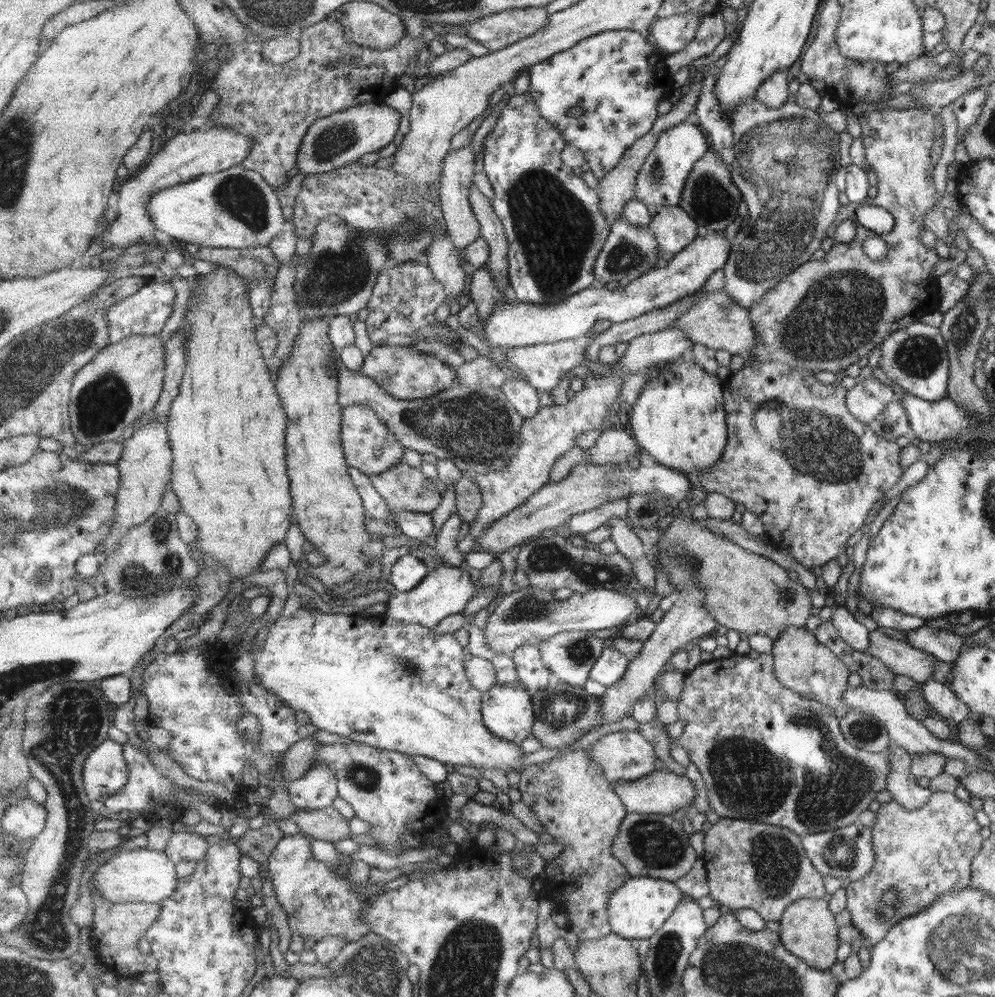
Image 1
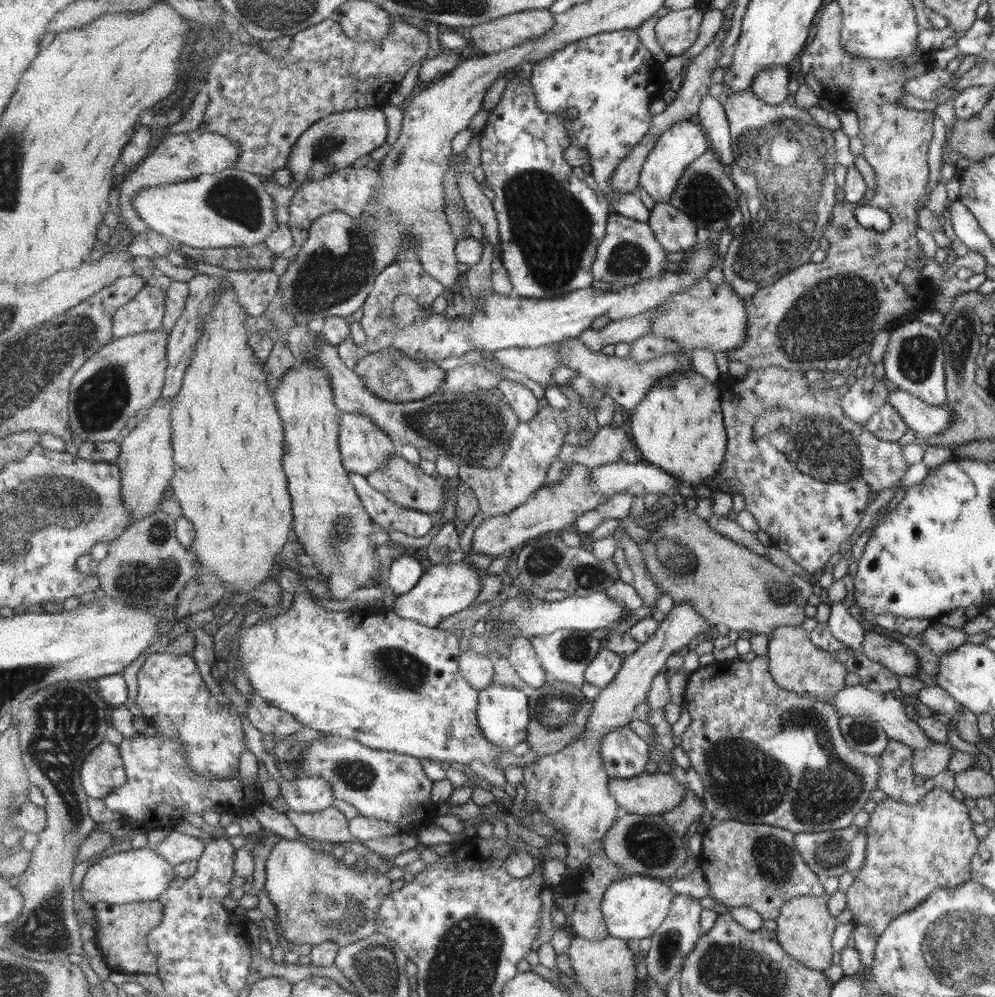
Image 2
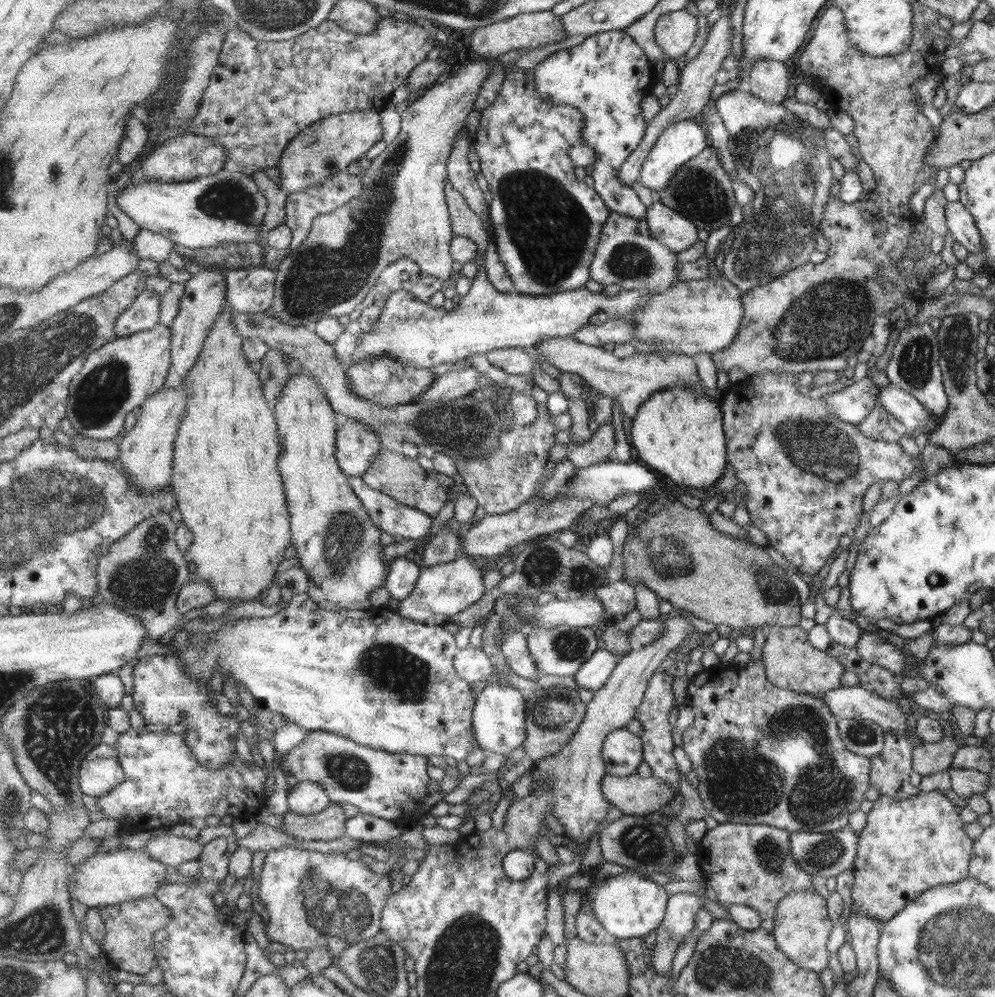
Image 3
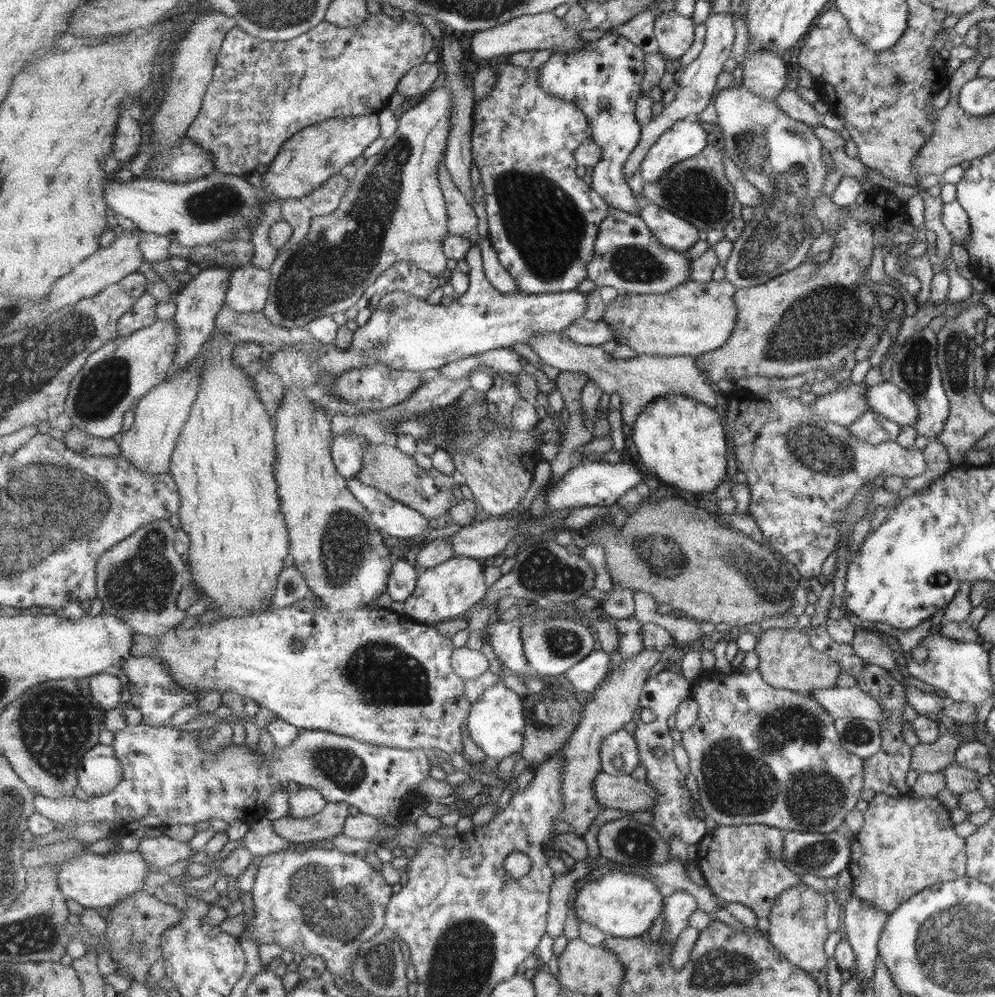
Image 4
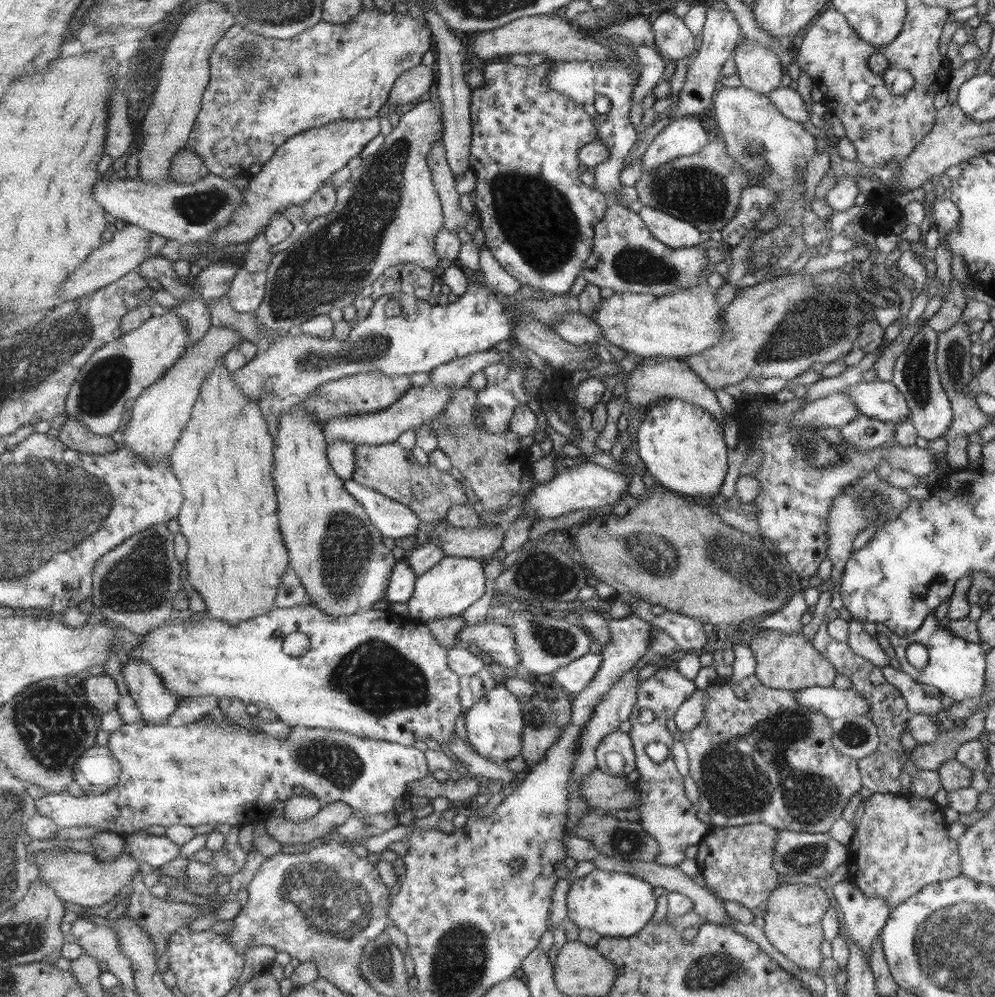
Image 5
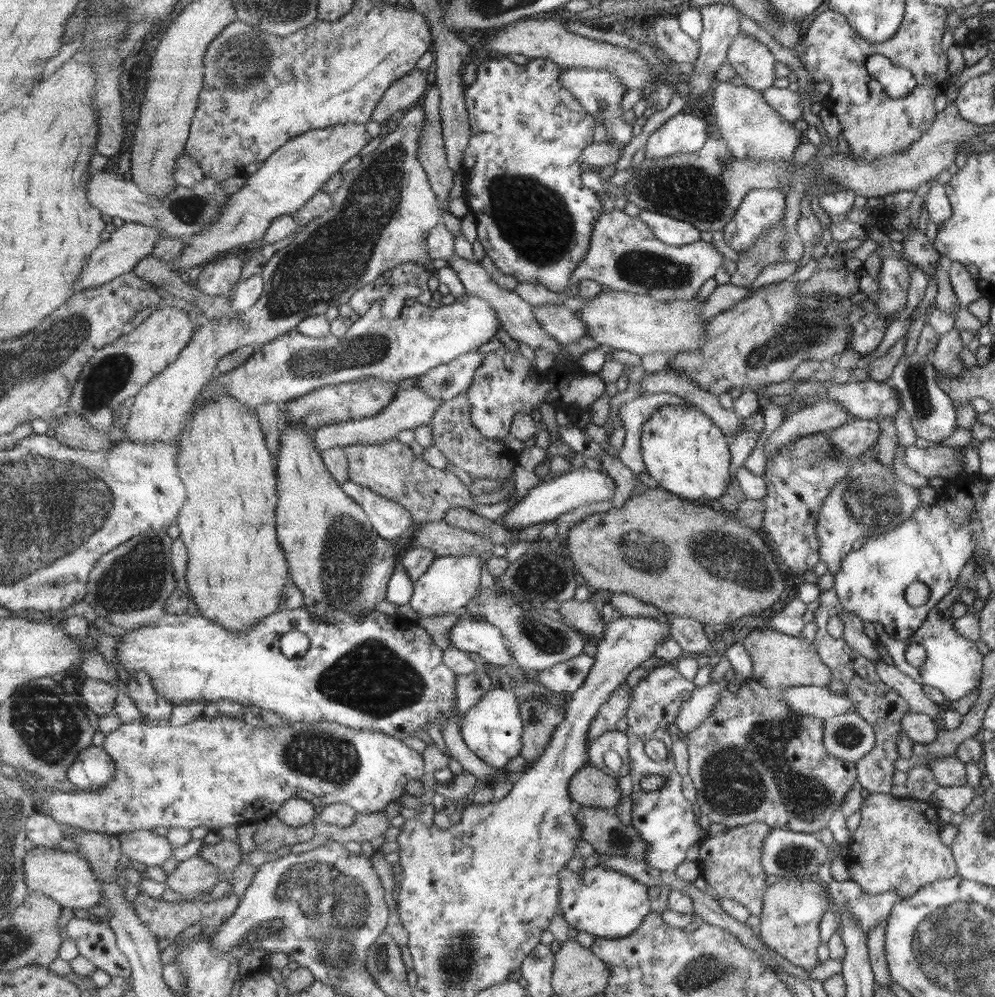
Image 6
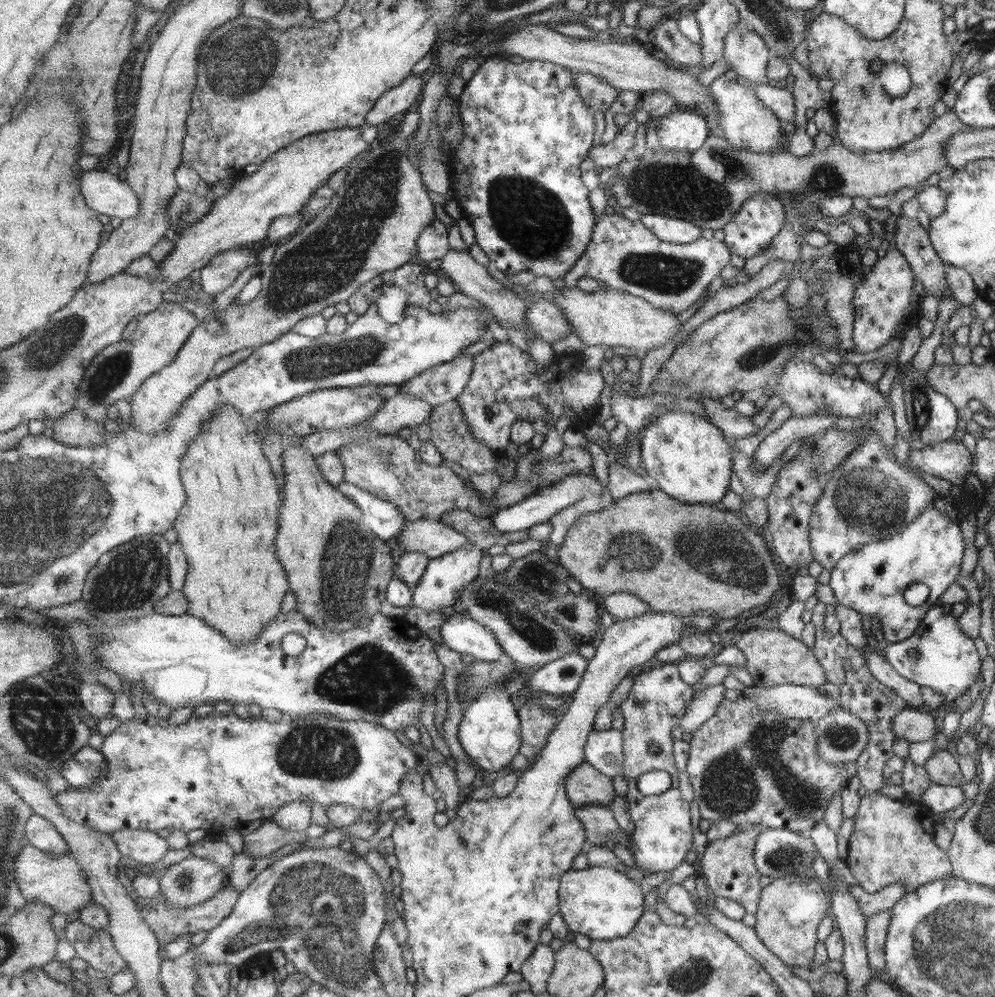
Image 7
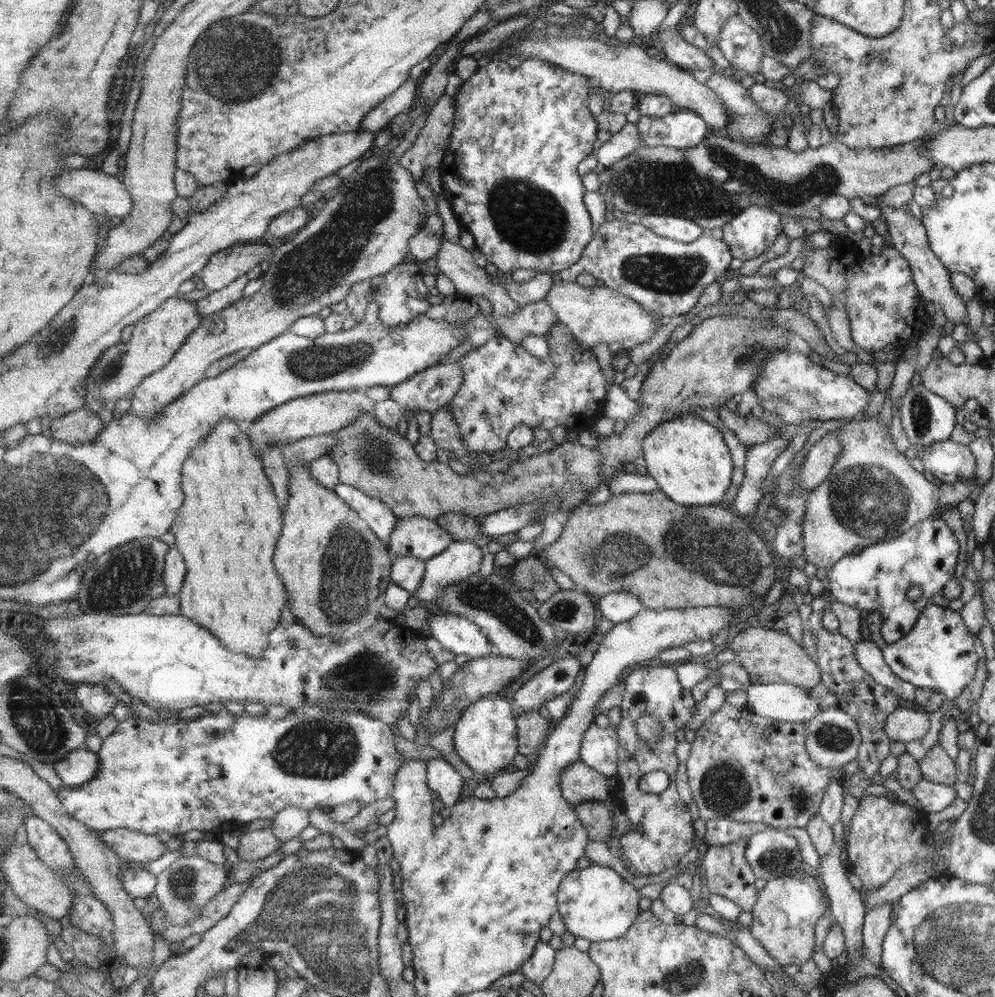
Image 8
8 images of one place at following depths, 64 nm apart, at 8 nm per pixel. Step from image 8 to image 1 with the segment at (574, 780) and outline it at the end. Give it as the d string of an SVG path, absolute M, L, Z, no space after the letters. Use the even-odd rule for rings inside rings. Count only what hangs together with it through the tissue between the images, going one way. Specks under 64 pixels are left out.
M664 768L633 782L621 780L615 784L614 790L625 803L628 812L641 814L671 815L685 806L692 806L697 798L697 788L687 776Z

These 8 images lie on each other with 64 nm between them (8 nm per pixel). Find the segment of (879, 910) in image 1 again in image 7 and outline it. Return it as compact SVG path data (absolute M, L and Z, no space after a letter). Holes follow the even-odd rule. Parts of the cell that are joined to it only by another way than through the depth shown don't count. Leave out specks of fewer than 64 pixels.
M879 792L866 793L860 798L857 812L854 814L853 832L849 838L847 856L844 863L857 881L857 885L867 893L875 893L885 886L900 883L904 893L913 893L919 886L952 876L952 867L948 853L934 842L934 812L910 799L891 799Z

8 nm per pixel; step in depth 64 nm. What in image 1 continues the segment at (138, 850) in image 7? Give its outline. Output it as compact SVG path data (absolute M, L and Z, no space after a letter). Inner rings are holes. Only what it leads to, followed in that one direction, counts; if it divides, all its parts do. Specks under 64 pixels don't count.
M179 832L174 833L165 852L176 864L185 860L199 862L206 858L211 846L203 836Z

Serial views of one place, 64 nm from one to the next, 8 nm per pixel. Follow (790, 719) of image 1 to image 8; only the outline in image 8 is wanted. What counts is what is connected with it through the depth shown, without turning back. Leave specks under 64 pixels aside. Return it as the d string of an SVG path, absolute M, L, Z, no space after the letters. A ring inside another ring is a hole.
M723 701L723 704L715 711L707 720L703 720L703 726L699 730L695 731L696 738L691 744L691 750L689 758L686 761L688 784L692 789L693 799L698 806L698 812L701 819L712 820L716 817L728 818L729 820L735 820L739 823L749 822L763 822L771 828L780 829L785 831L787 828L801 828L805 829L805 825L809 822L811 816L815 816L819 810L819 804L821 802L822 795L825 794L825 788L831 780L839 780L843 776L850 776L858 768L857 760L851 760L837 769L827 769L821 767L809 757L809 753L805 751L805 725L803 722L782 721L768 716L757 715L747 707L747 704L743 703L743 707L738 705L731 705L730 703Z

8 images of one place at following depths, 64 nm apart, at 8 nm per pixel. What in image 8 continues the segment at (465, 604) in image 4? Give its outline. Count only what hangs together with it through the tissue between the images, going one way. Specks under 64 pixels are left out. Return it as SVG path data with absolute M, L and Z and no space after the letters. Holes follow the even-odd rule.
M453 542L445 552L426 561L426 573L416 597L423 606L437 604L449 586L479 572L483 550L475 542Z

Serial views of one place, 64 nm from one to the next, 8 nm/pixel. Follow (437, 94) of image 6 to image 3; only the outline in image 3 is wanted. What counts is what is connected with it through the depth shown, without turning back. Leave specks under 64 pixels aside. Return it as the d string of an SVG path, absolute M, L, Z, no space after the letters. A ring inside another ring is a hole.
M449 178L445 180L445 194L449 203L451 225L456 235L471 238L479 245L479 252L483 263L487 256L487 248L492 240L489 230L485 230L485 224L477 212L473 212L467 204L467 200L459 190L453 188Z

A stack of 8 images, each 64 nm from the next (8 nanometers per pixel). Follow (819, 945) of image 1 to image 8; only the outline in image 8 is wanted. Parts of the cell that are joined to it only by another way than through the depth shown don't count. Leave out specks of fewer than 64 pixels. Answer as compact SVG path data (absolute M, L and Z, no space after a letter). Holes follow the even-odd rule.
M794 870L792 875L786 875L767 881L767 884L758 891L757 902L755 902L754 909L751 910L753 921L748 926L751 931L751 936L755 938L761 947L769 953L770 957L777 959L780 965L796 964L801 966L803 962L814 958L813 944L814 944L814 924L822 917L825 911L825 895L824 892L819 892L815 888L815 884L809 880L805 880L802 872L798 871L798 876L795 876Z

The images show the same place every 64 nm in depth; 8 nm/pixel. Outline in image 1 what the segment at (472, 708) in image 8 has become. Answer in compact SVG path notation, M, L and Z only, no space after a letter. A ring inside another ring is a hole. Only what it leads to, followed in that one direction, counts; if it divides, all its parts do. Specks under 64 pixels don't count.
M521 683L495 684L483 694L485 725L511 742L523 742L533 735L535 703L533 692Z

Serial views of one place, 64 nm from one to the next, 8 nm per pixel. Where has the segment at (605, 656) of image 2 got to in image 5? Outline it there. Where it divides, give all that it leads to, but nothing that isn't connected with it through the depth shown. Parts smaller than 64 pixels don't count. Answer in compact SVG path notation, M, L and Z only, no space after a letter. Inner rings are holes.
M601 652L589 653L579 660L571 662L569 666L553 672L551 676L555 684L560 685L568 695L572 696L587 688L587 684L595 680L597 670L601 670L601 664L603 664Z

